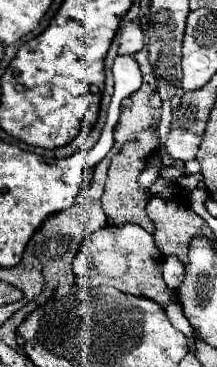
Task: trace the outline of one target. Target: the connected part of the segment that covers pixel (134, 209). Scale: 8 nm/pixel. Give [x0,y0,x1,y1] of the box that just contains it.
[101,129,159,235]

